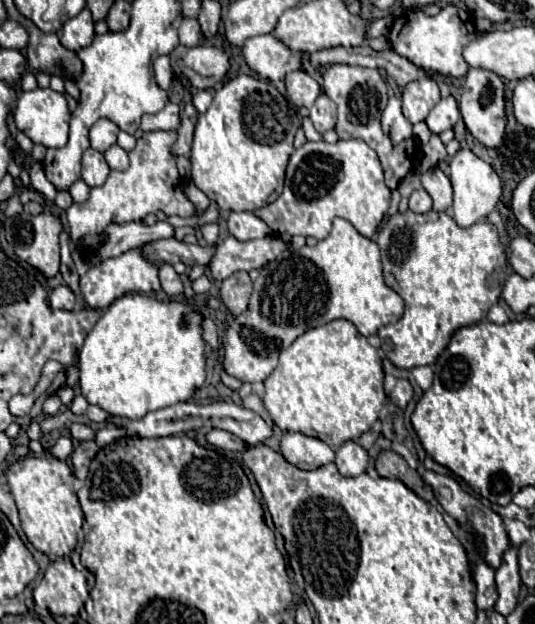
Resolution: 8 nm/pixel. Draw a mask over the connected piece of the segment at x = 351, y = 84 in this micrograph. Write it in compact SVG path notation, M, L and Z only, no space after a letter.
M332 64L324 72L322 90L338 106L338 124L336 124L338 136L344 140L348 140L348 138L364 140L378 154L384 174L386 174L386 184L388 184L388 188L394 190L398 186L398 182L414 168L416 148L412 146L412 142L408 142L406 152L398 150L398 146L380 130L380 114L388 100L388 86L382 80L382 76L378 74L378 70L362 68L362 66L348 66L348 64Z

